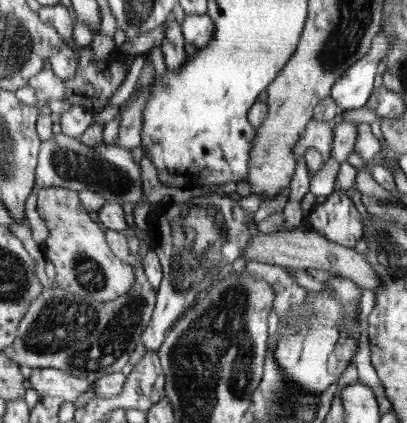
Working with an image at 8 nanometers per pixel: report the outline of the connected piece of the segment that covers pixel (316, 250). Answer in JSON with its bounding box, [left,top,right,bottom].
[242,227,381,291]

